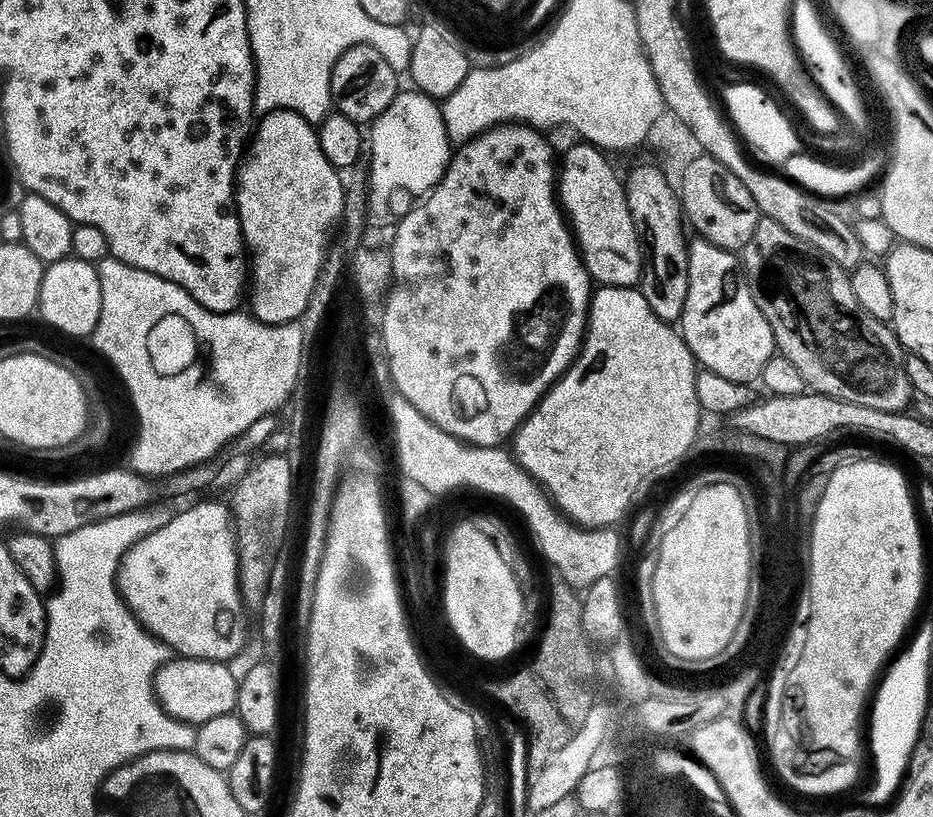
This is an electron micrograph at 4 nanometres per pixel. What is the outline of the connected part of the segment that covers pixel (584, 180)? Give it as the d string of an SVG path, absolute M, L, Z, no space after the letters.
M576 142L558 164L558 203L589 277L605 288L635 288L644 270L644 253L630 218L625 181L607 158L596 145Z

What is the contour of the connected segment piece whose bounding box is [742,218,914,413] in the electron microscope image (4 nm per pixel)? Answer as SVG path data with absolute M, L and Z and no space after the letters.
M761 218L754 234L750 234L750 242L746 242L742 250L742 267L750 294L754 294L754 302L758 302L758 310L762 310L766 322L770 322L776 352L790 358L790 366L802 374L805 385L813 393L873 410L903 413L908 408L914 393L904 365L906 349L885 321L866 314L866 310L858 306L858 298L854 298L852 281L845 269L839 268L817 248L802 242L802 238L794 238L794 234L778 226L778 222L767 218Z

